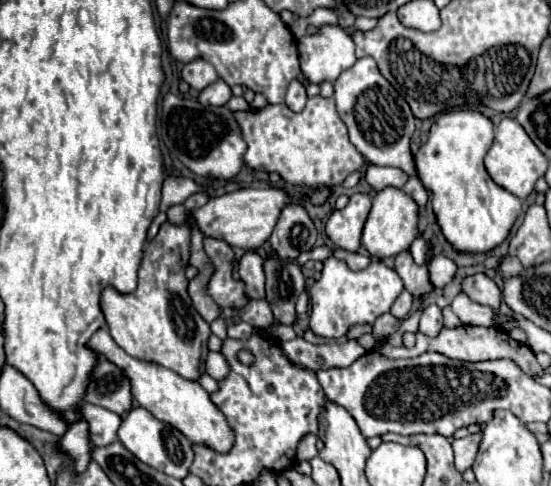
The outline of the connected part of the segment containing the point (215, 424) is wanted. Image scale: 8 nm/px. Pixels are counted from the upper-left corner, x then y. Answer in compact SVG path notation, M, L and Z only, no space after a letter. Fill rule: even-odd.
M98 330L90 344L92 350L96 350L100 356L108 358L110 362L116 362L116 366L120 366L124 370L124 374L128 374L130 382L132 382L132 396L138 400L138 404L142 408L146 408L148 412L152 412L158 420L172 424L174 428L178 428L190 442L194 444L204 444L220 454L226 454L232 450L234 446L234 430L230 428L226 416L220 412L220 408L212 402L210 394L198 384L198 382L190 382L180 378L176 372L152 364L152 362L140 362L132 356L128 356L110 336L108 330Z

